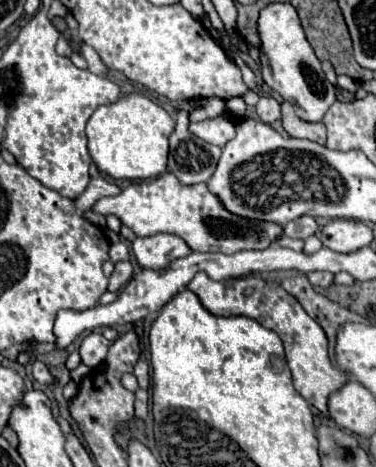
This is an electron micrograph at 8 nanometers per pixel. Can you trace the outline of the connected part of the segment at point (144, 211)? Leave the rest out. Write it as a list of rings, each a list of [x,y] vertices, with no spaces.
[[[173,173],[131,183],[119,195],[99,199],[93,205],[93,211],[101,215],[115,215],[137,237],[155,233],[179,235],[193,251],[221,251],[231,255],[243,249],[265,249],[281,235],[281,225],[237,217],[221,205],[217,195],[209,193],[205,183],[183,185]]]

